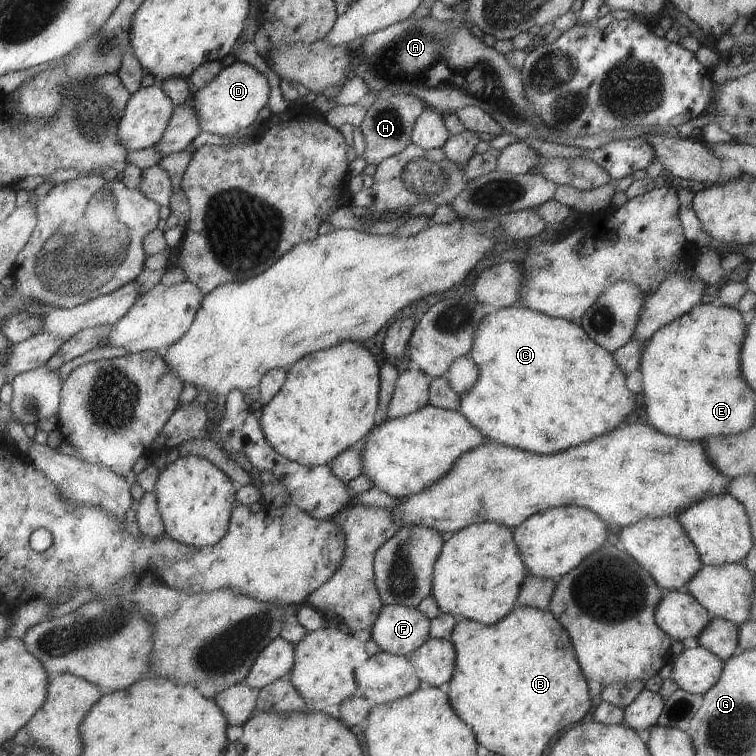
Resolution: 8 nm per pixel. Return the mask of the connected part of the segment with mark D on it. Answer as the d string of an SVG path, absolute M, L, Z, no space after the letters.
M236 60L224 66L220 74L204 88L194 89L192 104L195 106L202 131L220 135L234 135L240 129L253 124L258 112L268 105L270 82L266 76L254 66Z

